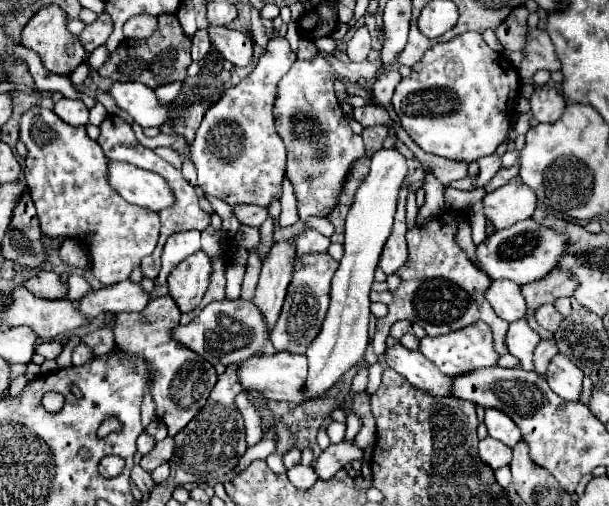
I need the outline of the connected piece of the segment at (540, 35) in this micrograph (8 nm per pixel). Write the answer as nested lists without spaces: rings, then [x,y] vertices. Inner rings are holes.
[[[530,30],[524,54],[526,54],[528,64],[518,66],[518,74],[524,80],[530,80],[536,70],[550,70],[550,72],[560,70],[560,62],[556,58],[554,44],[546,32]]]

